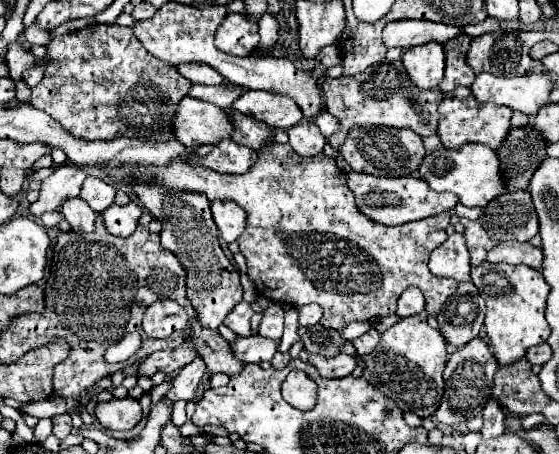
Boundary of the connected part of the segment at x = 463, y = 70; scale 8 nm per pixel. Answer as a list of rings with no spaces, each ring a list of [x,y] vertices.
[[[461,34],[443,44],[445,48],[445,78],[441,82],[443,92],[451,92],[455,86],[471,86],[475,80],[475,72],[471,72],[467,64],[467,48],[471,44],[471,36]]]

